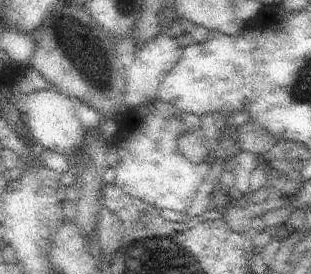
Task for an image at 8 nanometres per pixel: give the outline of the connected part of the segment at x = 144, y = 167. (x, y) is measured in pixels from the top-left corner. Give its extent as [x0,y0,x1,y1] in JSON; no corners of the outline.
[114,99,216,213]

